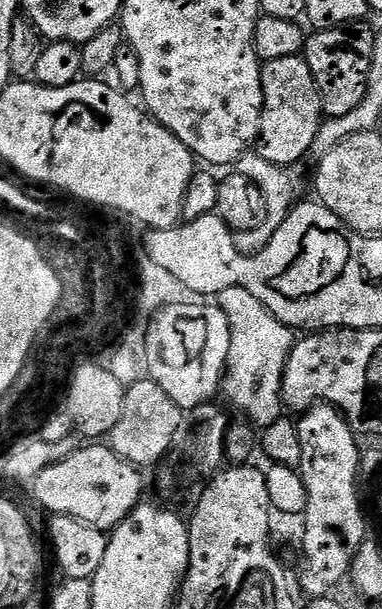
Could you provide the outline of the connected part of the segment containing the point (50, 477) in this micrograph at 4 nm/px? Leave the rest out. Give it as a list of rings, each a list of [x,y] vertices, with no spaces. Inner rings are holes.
[[[91,442],[86,446],[88,448],[76,447],[72,456],[49,466],[35,477],[33,481],[35,500],[41,507],[48,508],[48,513],[56,516],[72,516],[94,528],[113,530],[126,516],[130,516],[133,509],[140,503],[139,495],[143,492],[143,476],[139,472],[142,471],[128,460],[119,457],[106,443]]]

